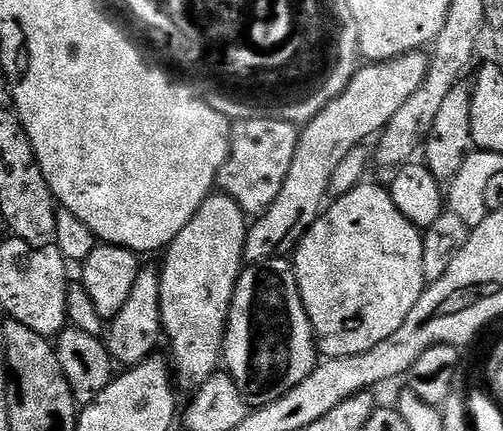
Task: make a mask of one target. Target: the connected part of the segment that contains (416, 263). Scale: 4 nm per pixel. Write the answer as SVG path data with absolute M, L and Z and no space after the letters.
M366 180L362 182L361 185L352 188L347 195L340 195L340 197L333 199L333 201L323 209L322 213L318 215L310 231L298 241L297 247L292 254L294 275L298 281L302 303L308 312L310 323L314 329L314 341L319 351L321 351L326 358L356 356L360 352L368 352L372 348L376 348L376 344L380 344L380 340L388 340L388 336L392 336L392 332L396 332L396 328L400 328L400 324L404 324L404 320L408 320L408 312L412 312L412 308L416 308L416 300L420 300L422 291L425 290L428 285L426 277L424 276L423 231L419 229L419 227L413 226L400 212L400 208L396 208L389 189L387 189L385 185L373 186L370 182L370 180Z

